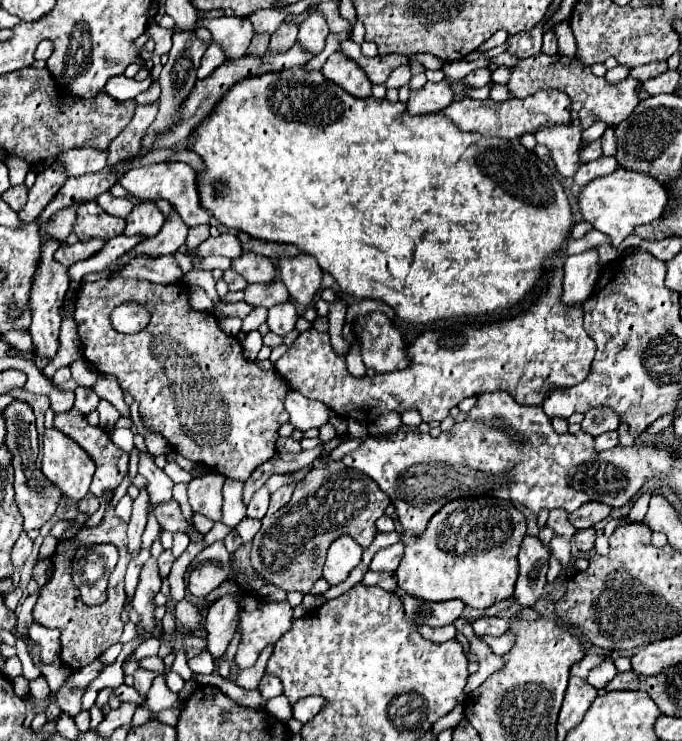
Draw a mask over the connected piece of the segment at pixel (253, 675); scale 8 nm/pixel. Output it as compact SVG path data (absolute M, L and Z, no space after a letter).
M272 645L262 651L262 655L258 657L258 661L256 661L254 667L244 669L242 673L236 673L236 685L242 687L242 689L258 689L258 683L260 683L260 679L264 675L266 661L270 659L270 655L272 655Z

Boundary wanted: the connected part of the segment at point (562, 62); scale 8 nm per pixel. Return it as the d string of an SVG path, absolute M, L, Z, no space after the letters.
M538 53L534 57L522 59L516 67L512 67L512 77L508 81L508 89L512 91L514 97L524 99L524 95L534 95L542 89L554 89L558 87L558 91L566 93L570 99L580 99L582 101L582 111L580 111L580 121L582 127L590 127L594 121L604 121L608 125L618 125L624 119L628 119L628 115L636 109L636 105L642 101L638 97L638 79L624 79L620 83L608 83L604 77L596 77L588 65L580 63L580 59L576 57L564 57L564 55L546 55L546 53Z

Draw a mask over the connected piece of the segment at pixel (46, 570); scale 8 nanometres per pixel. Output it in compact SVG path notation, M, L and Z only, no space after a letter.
M44 559L44 561L38 561L38 563L34 565L32 579L36 579L40 587L42 587L42 585L44 585L44 583L50 579L50 575L52 575L52 563L50 563L48 559Z

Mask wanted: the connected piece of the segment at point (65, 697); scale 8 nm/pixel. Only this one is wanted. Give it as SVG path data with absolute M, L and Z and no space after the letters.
M98 659L92 661L90 665L74 671L74 675L58 689L58 693L50 693L48 699L54 699L56 705L62 711L70 713L72 717L78 715L82 711L82 695L84 695L86 687L90 685L92 679L96 679L100 675L102 669L104 669L104 665Z

